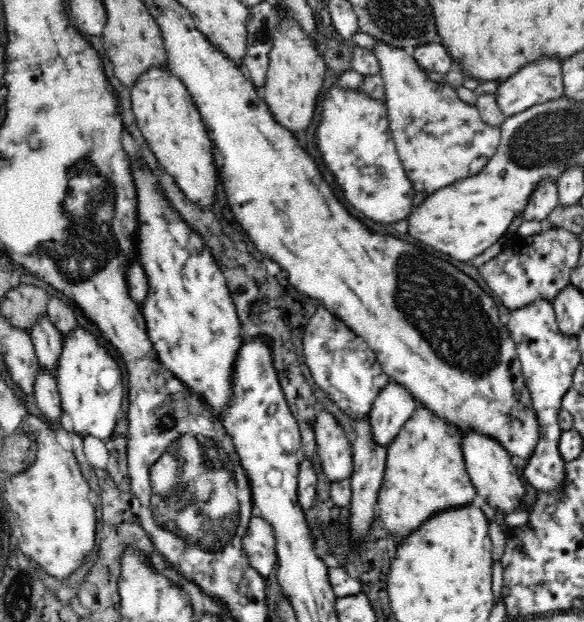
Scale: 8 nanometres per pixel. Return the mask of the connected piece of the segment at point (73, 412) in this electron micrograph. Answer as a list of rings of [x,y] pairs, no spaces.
[[[78,326],[68,332],[68,336],[63,338],[54,375],[61,396],[61,407],[72,420],[73,433],[108,440],[119,421],[118,410],[122,406],[124,390],[118,361],[98,342],[98,336]]]

